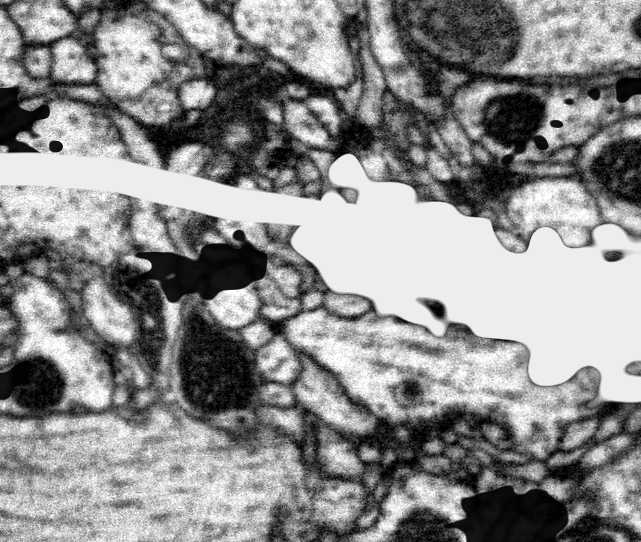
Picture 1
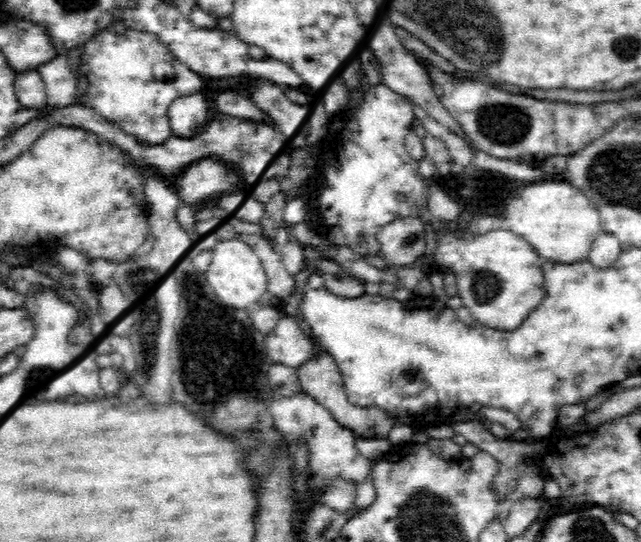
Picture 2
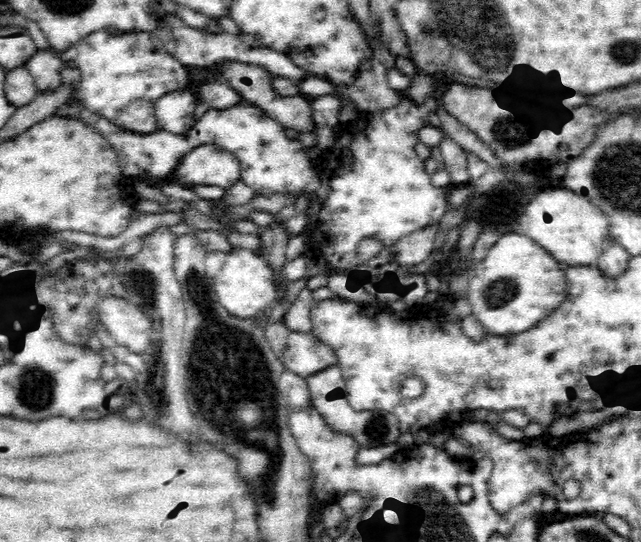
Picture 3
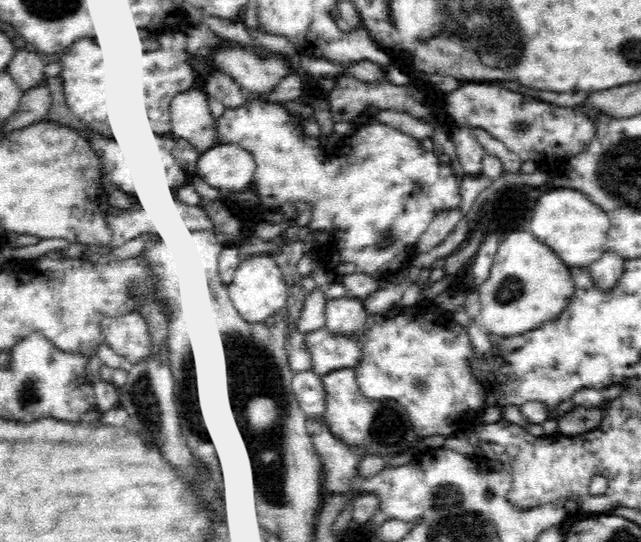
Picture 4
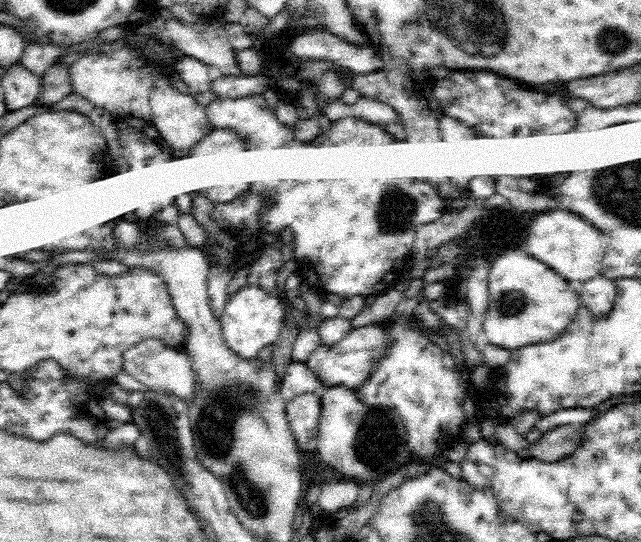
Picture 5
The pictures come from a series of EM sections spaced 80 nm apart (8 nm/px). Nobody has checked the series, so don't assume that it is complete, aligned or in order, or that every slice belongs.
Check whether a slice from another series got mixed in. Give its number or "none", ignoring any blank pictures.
none

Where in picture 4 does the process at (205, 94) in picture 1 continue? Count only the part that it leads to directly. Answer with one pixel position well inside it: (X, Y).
(190, 117)

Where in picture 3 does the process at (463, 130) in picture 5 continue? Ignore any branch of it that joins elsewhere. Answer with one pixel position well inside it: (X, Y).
(457, 160)

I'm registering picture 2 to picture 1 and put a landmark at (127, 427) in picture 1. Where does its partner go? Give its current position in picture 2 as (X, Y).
(118, 412)

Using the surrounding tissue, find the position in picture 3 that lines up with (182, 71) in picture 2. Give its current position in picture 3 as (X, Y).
(174, 65)

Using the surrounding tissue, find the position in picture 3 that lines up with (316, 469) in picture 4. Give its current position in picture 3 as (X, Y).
(306, 470)

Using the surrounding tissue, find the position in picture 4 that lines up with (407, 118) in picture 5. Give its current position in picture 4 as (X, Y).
(428, 131)

